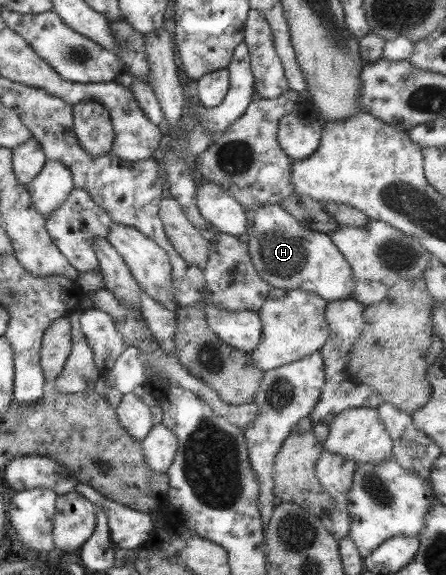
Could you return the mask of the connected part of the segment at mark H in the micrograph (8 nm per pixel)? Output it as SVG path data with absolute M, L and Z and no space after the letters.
M278 203L257 204L248 217L252 220L252 227L247 229L249 252L252 264L258 276L267 282L271 289L304 290L318 294L328 303L344 299L351 299L355 282L350 264L346 262L339 248L331 241L328 234L308 228L305 224L298 222L285 208Z

